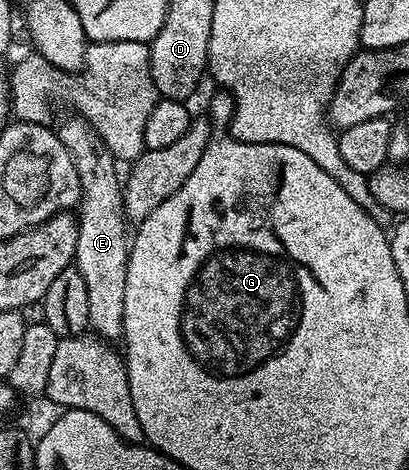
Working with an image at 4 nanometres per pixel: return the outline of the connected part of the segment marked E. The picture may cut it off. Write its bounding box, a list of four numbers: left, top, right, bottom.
[57,117,129,341]

